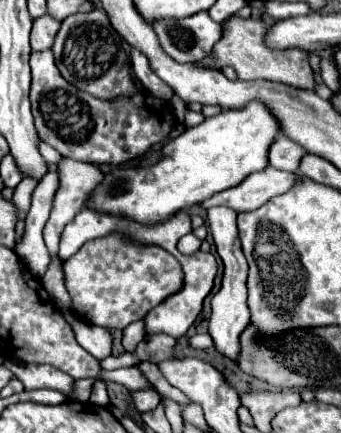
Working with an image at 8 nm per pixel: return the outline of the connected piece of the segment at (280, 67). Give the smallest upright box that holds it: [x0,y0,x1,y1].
[204,17,314,91]

